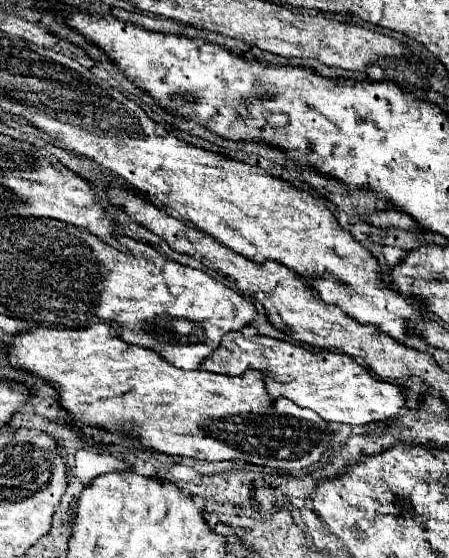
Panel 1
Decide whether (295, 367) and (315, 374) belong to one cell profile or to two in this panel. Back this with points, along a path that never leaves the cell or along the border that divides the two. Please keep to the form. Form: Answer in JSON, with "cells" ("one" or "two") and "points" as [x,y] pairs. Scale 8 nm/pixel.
{"cells":"one","points":[[315,371]]}

